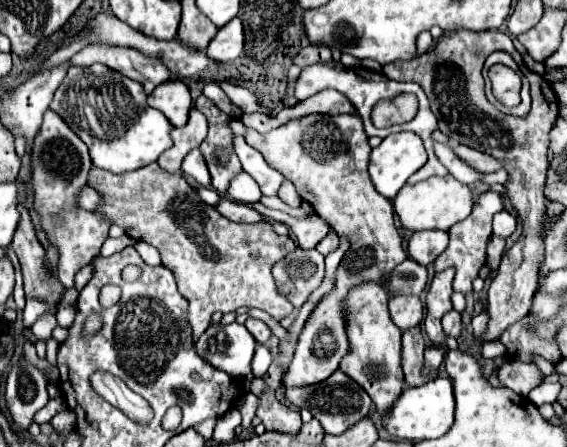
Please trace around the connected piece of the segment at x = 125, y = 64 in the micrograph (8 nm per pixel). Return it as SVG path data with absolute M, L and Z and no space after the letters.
M96 42L80 50L70 60L70 64L96 64L96 62L108 64L108 68L116 68L118 72L124 72L124 76L138 80L144 86L146 94L150 94L158 84L168 82L172 78L170 70L164 66L160 58L150 58L136 48L118 48Z

